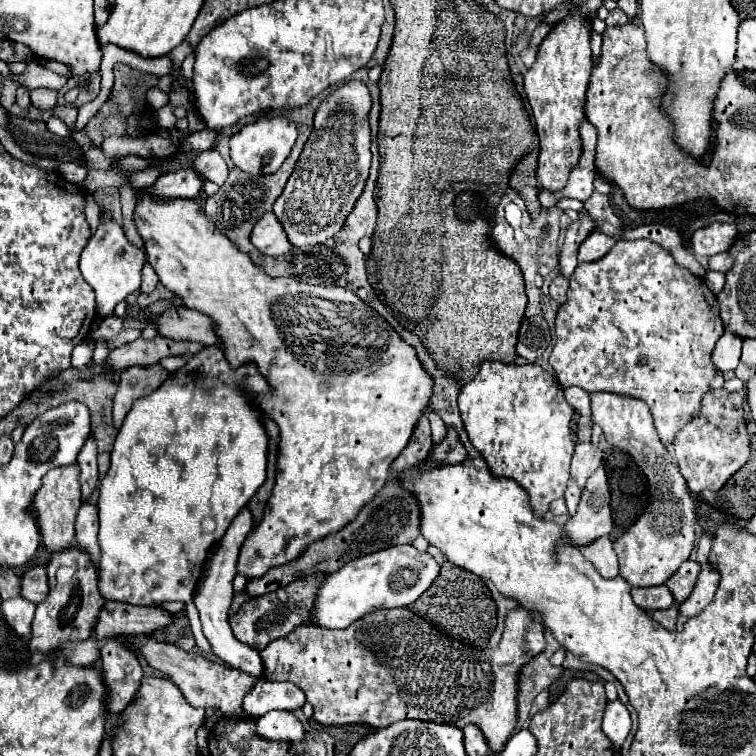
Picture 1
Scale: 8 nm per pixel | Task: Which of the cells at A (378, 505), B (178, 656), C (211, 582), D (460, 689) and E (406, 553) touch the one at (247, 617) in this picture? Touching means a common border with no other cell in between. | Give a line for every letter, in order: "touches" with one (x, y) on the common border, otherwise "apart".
A: touches (288, 584)
B: apart
C: touches (239, 640)
D: touches (282, 636)
E: touches (313, 599)

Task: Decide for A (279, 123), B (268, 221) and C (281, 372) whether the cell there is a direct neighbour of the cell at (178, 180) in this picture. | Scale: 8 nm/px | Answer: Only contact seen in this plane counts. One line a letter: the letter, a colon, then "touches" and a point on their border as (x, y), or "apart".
A: apart
B: apart
C: touches (171, 198)

